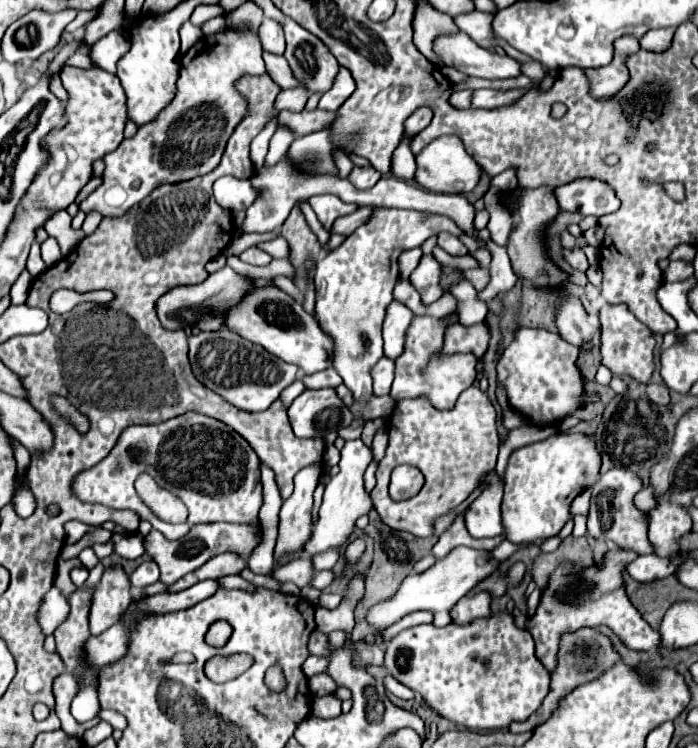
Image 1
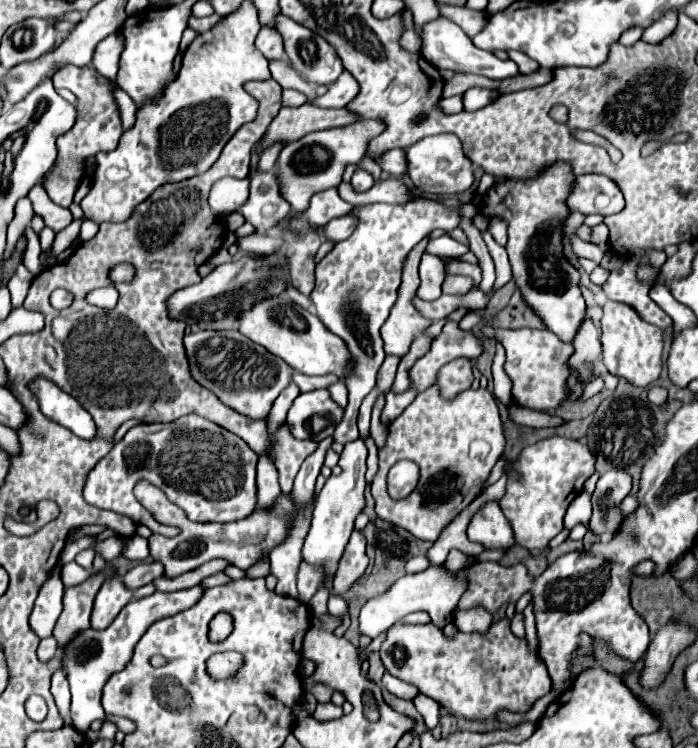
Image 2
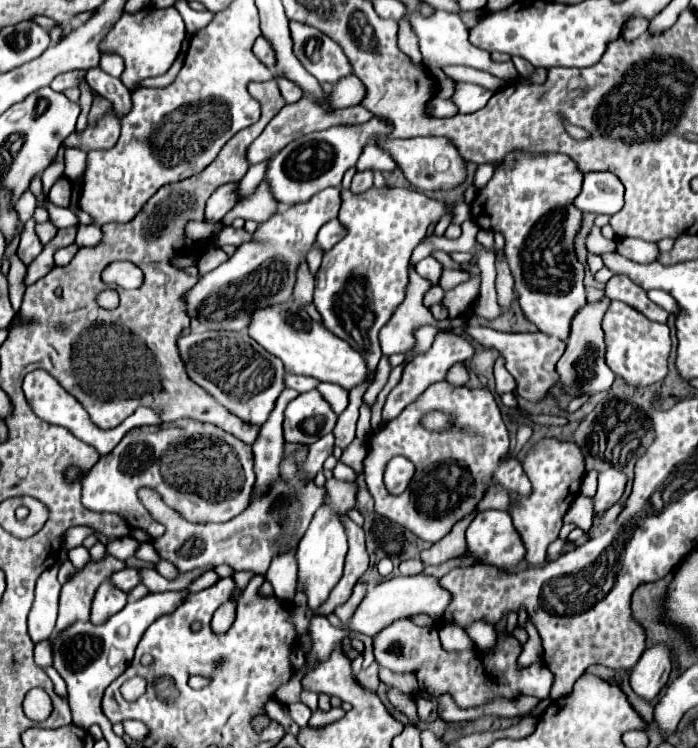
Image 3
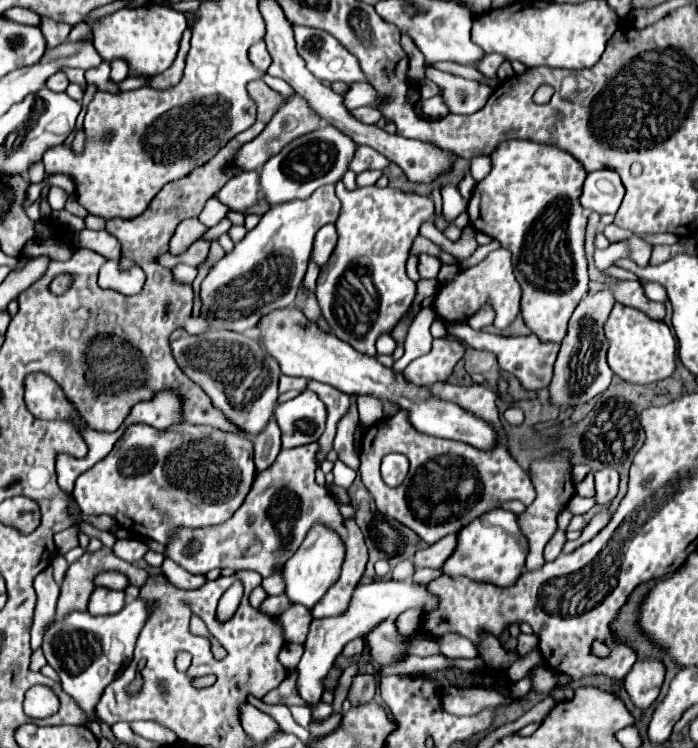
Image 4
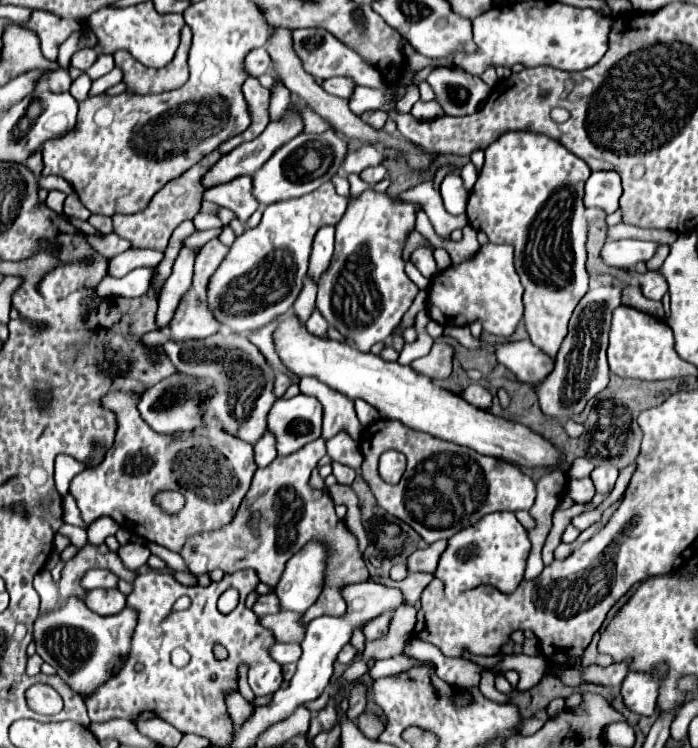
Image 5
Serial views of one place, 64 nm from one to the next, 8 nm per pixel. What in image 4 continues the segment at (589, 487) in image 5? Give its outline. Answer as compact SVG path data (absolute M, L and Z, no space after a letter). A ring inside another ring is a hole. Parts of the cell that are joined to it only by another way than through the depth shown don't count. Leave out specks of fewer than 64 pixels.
M592 472L582 482L576 484L576 494L584 496L584 498L592 498L594 496L594 474Z

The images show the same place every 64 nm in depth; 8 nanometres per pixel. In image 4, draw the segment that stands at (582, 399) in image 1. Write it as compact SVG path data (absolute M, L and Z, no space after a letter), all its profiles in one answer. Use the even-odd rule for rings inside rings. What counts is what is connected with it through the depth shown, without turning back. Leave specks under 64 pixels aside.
M458 324L450 328L450 334L460 338L466 346L470 348L478 348L478 350L490 350L498 356L498 364L502 370L506 370L508 374L516 376L522 384L524 390L536 392L540 388L546 388L552 380L552 368L560 350L560 344L552 344L546 340L540 340L538 336L530 334L530 336L498 336L498 334L490 334L484 330L474 330L468 324Z

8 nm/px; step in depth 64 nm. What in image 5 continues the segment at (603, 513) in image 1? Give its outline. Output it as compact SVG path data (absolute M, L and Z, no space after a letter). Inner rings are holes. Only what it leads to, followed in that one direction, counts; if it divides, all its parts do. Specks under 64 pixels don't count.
M604 464L592 470L592 482L596 486L596 492L600 494L608 494L614 488L616 480L618 480L618 470L610 464Z

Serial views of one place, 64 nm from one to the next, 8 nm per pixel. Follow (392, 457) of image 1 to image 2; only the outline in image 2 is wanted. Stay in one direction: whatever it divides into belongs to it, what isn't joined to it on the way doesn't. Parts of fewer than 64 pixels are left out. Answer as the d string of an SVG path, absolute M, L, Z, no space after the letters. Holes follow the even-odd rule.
M430 386L428 390L420 392L410 406L388 426L388 440L386 446L378 450L378 474L372 482L372 496L376 500L376 514L408 532L412 532L420 540L430 540L434 542L440 532L476 498L480 492L480 486L488 478L490 470L498 462L498 458L504 452L504 432L502 432L502 422L498 414L498 406L494 396L484 390L484 388L468 388L460 392L454 400L442 400L438 396L438 388ZM398 460L412 460L420 468L420 484L416 488L416 494L410 494L410 498L404 500L392 500L386 492L386 476L388 470L394 466Z

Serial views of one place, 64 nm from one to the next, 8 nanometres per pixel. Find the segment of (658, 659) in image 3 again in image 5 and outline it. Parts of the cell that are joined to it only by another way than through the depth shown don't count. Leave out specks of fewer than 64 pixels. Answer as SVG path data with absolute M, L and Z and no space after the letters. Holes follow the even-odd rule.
M630 672L622 682L622 696L630 710L652 716L658 700L658 676L652 672Z

